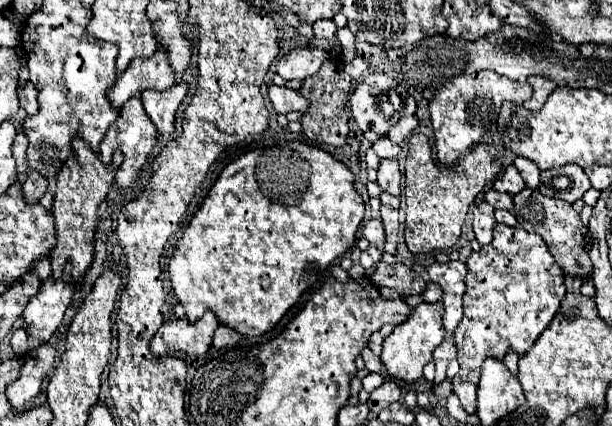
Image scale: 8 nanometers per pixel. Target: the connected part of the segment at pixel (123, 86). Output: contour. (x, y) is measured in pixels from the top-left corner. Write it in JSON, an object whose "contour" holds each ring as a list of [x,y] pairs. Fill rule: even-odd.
{"contour":[[[163,49],[155,51],[151,59],[135,57],[127,71],[117,77],[113,89],[107,93],[107,99],[113,109],[121,109],[133,95],[143,93],[145,89],[165,91],[173,85],[171,69],[167,69],[167,55]]]}

